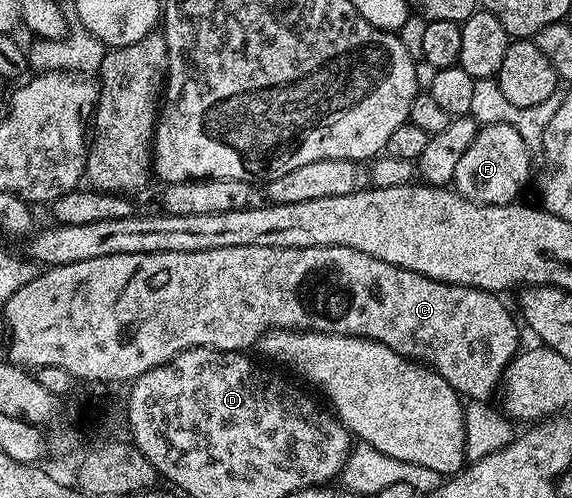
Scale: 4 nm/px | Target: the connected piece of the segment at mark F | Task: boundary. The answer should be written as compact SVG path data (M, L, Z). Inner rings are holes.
M487 124L479 127L476 138L456 165L453 191L477 204L513 204L519 199L522 187L530 176L532 153L524 146L524 138L512 126Z

